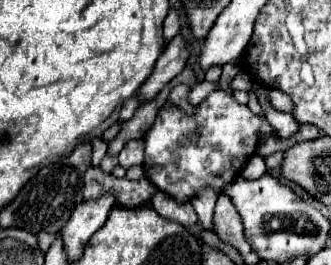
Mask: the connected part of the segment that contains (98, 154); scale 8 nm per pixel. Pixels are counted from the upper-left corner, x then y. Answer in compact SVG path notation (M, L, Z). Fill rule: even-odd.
M97 137L92 141L92 145L93 145L93 154L92 154L92 159L91 159L91 163L93 164L93 166L95 167L100 167L99 164L103 158L103 156L105 156L107 149L108 149L108 145L107 143L103 140L102 137Z

